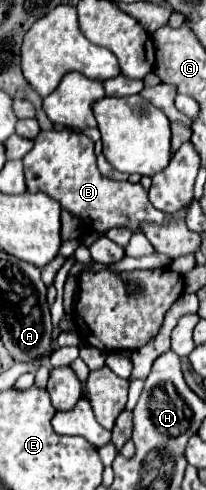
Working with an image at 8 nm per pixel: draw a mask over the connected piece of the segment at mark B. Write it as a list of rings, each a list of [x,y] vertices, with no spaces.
[[[48,130],[34,138],[34,148],[22,158],[28,192],[48,192],[62,210],[68,210],[82,222],[86,232],[106,234],[110,228],[128,228],[142,232],[142,224],[162,224],[164,214],[148,202],[142,184],[118,182],[104,178],[96,168],[94,142],[82,134],[68,130]]]

